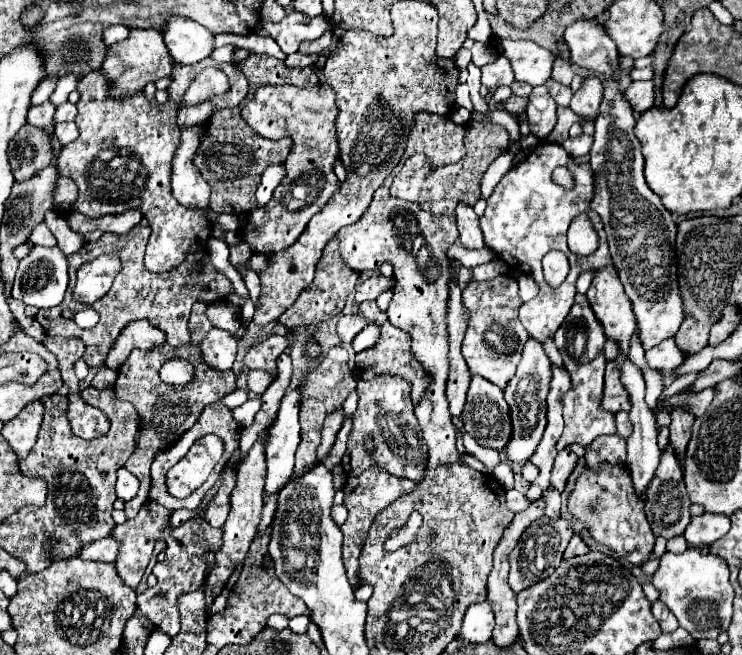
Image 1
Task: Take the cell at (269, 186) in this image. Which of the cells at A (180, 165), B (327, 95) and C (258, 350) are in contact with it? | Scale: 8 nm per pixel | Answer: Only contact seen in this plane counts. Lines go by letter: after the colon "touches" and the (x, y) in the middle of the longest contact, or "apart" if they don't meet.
A: apart
B: touches (276, 186)
C: apart

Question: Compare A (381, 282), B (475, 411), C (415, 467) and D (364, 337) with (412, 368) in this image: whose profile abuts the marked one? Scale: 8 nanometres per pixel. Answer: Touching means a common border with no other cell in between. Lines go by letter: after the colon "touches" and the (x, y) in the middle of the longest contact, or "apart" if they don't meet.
A: touches (366, 300)
B: apart
C: touches (385, 374)
D: touches (376, 340)

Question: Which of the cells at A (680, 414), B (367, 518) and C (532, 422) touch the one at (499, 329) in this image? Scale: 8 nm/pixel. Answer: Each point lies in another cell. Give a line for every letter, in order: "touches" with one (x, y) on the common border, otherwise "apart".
A: apart
B: apart
C: touches (517, 365)

